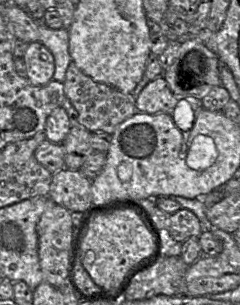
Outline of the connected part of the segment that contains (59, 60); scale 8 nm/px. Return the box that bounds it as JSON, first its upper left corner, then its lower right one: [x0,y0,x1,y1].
[36,19,72,84]

